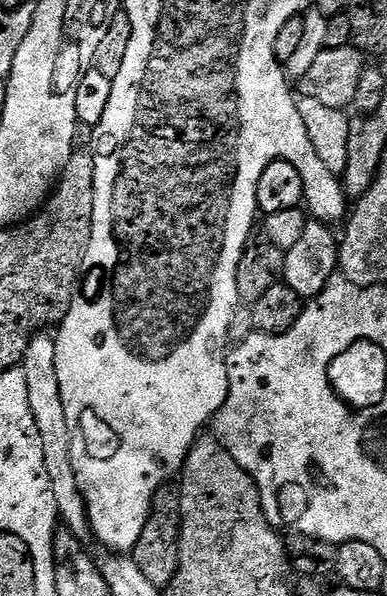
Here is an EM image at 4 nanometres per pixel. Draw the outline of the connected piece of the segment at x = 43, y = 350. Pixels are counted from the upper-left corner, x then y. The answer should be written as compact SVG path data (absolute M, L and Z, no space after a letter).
M51 334L35 335L24 354L22 369L26 373L26 383L30 389L30 411L38 425L38 435L42 437L42 453L46 456L46 473L50 473L50 489L54 489L54 501L63 526L77 537L89 534L88 506L78 487L78 477L74 473L70 437L70 425L66 421L66 405L62 405L62 389L58 385L58 365L56 364L56 341Z

